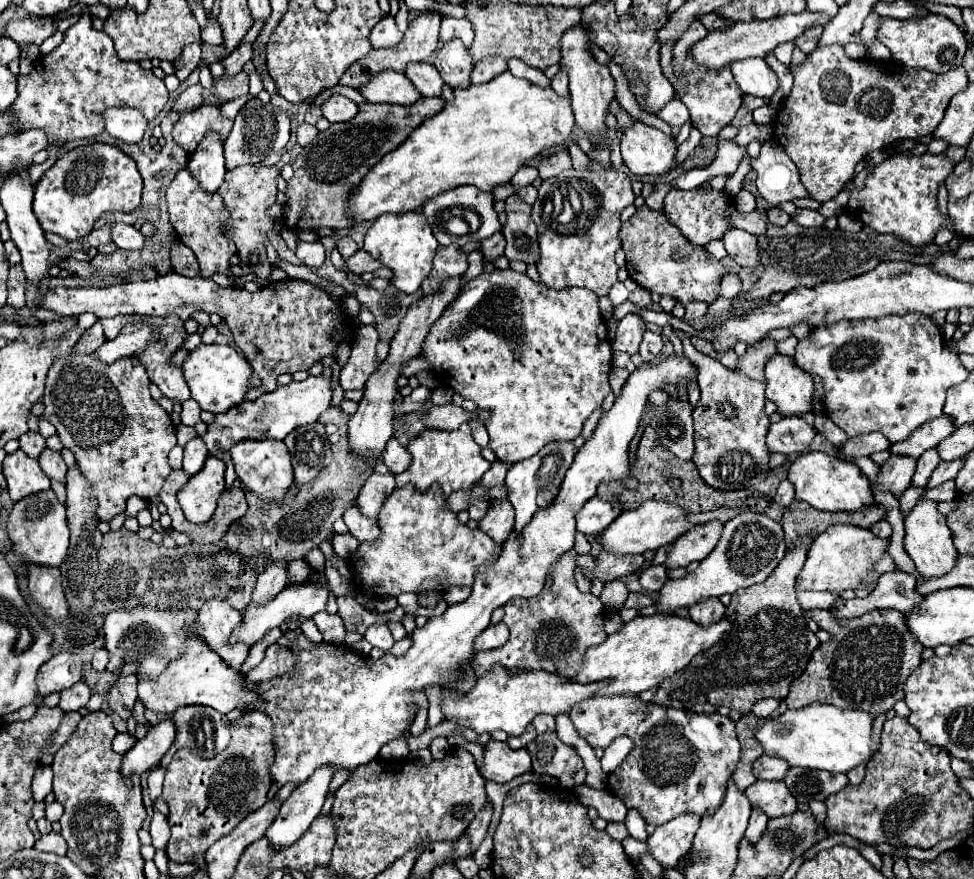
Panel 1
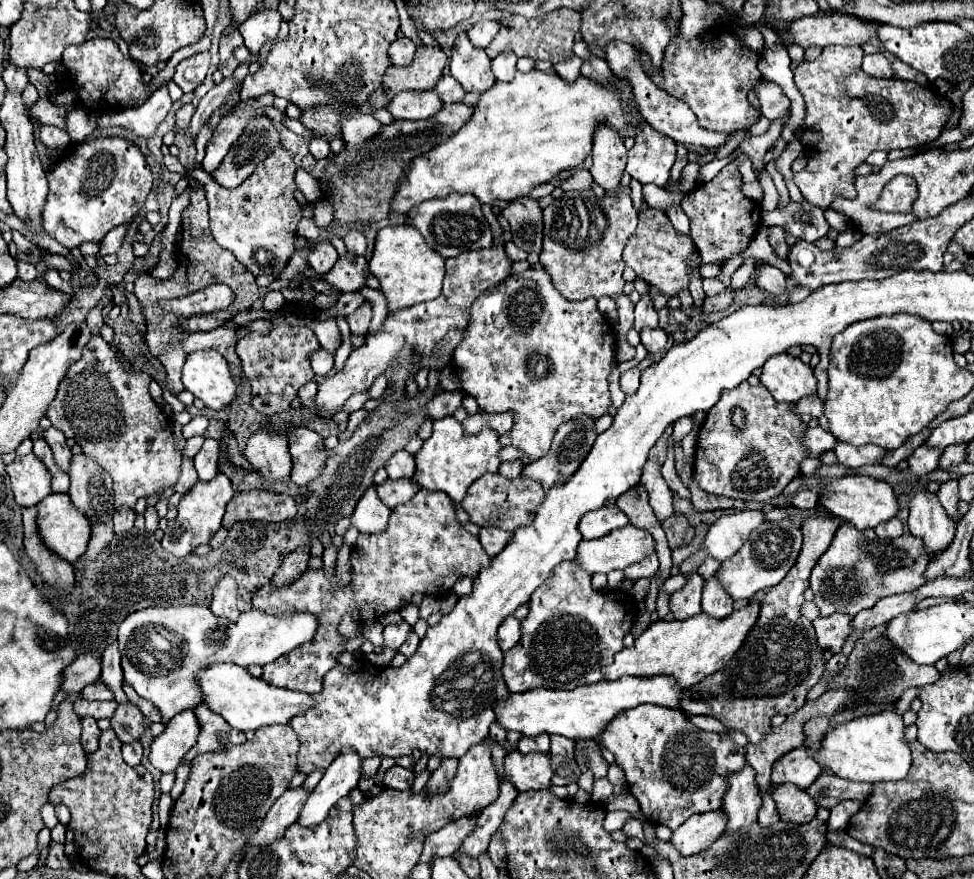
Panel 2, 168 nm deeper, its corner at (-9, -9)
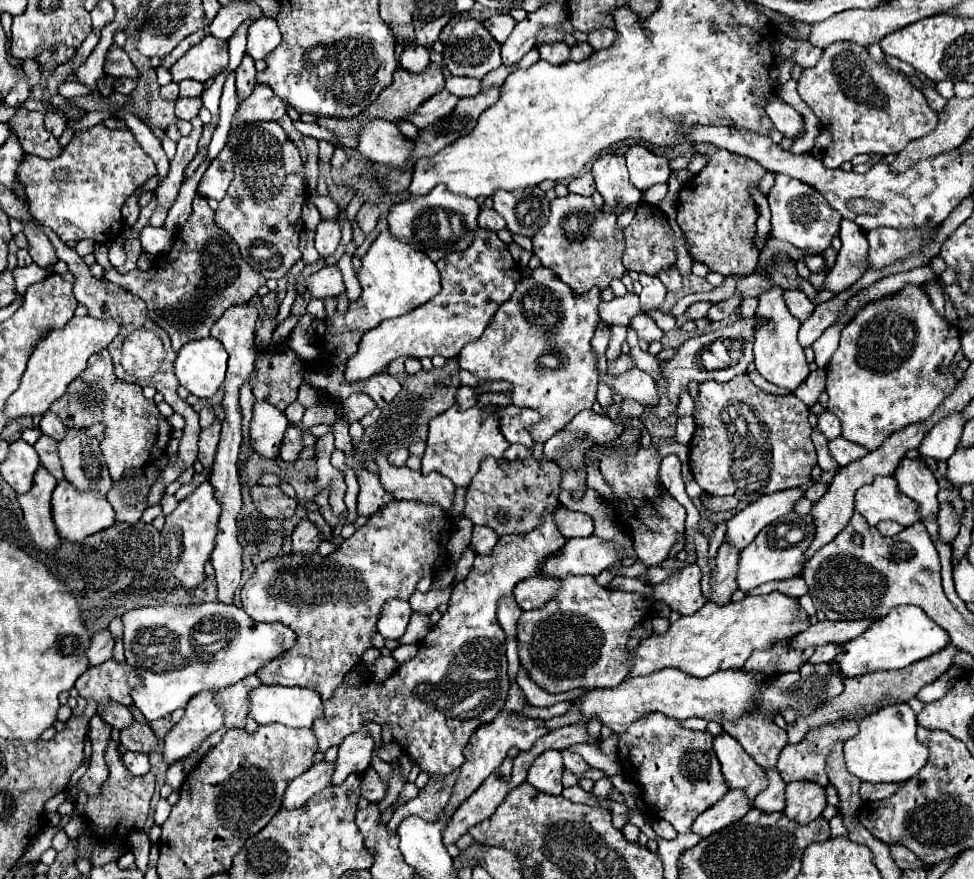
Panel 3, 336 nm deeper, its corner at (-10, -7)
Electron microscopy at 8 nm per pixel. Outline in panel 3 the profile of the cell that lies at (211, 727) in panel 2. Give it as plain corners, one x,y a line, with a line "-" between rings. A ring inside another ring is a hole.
250,675
248,681
238,681
236,685
230,685
226,689
220,689
216,695
218,705
224,709
224,725
226,729
244,729
244,719
248,715
248,693
262,685
262,681
256,675

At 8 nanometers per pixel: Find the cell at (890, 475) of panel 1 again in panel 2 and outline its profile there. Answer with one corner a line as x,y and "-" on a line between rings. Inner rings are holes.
917,447
913,455
907,459
909,463
909,475
913,479
921,479
923,475
929,475
933,469
937,469
937,461
941,457
941,449
931,449
931,447

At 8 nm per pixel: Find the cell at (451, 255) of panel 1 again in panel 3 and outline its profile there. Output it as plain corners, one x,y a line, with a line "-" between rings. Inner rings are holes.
476,229
474,243
464,251
454,251
436,263
442,275
442,291
428,303
398,319
386,319
370,329
358,353
346,365
346,381
364,381
380,373
392,359
398,357
434,357
436,353
450,359
462,351
470,341
476,341
490,323
496,309
512,297
520,271
508,251
508,245
496,233

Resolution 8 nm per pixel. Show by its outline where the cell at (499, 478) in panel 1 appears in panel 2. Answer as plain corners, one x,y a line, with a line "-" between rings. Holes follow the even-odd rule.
519,461
501,463
501,467
499,467
499,473
501,473
501,475
505,475
507,479
515,479
515,477
519,477
519,475
521,475
521,471
523,471
523,465
521,465

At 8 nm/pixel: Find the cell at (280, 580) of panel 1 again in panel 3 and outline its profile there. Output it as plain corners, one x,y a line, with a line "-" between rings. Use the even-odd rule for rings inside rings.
310,519
300,521
292,533
292,551
294,553
314,553
318,545
320,545
318,525

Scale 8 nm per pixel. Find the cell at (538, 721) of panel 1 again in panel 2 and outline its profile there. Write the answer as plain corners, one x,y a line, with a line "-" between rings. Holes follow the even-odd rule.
551,735
551,755
573,755
573,741

